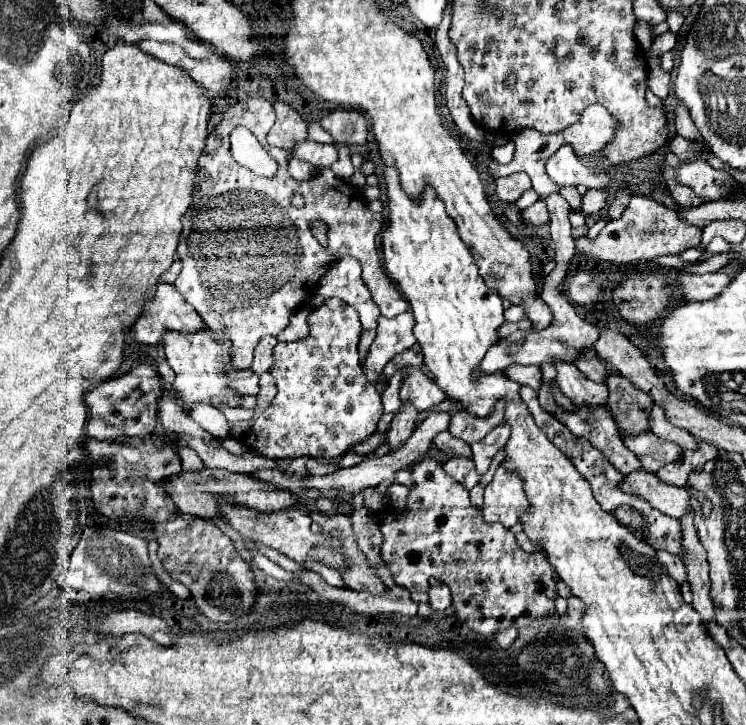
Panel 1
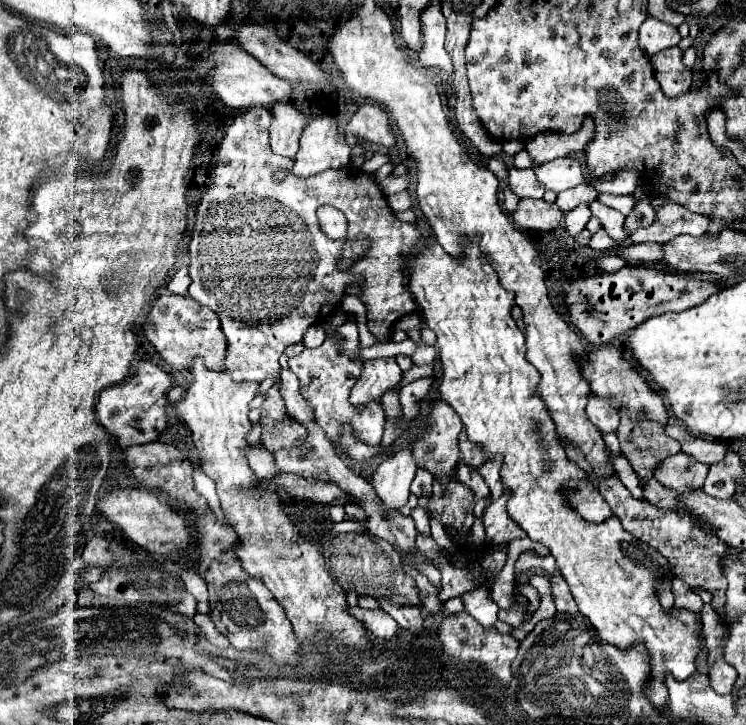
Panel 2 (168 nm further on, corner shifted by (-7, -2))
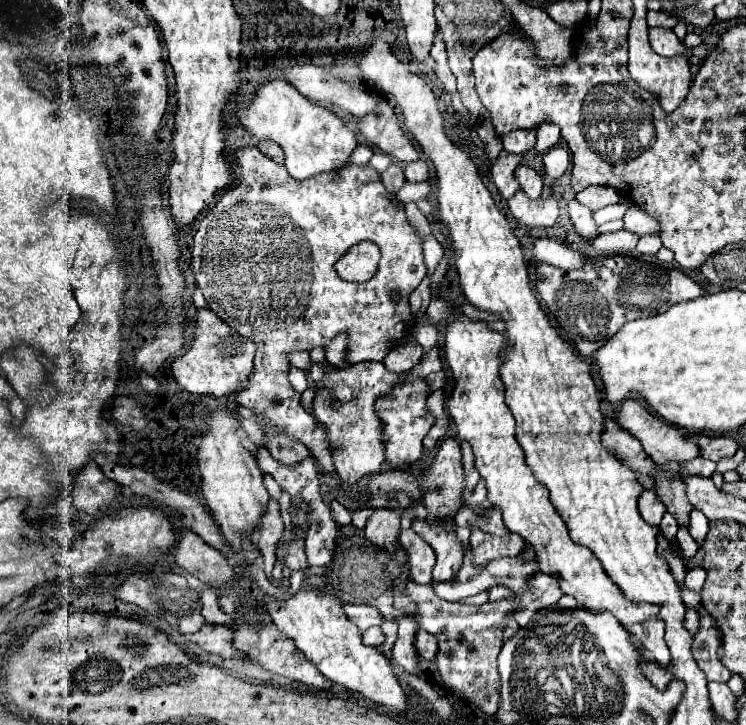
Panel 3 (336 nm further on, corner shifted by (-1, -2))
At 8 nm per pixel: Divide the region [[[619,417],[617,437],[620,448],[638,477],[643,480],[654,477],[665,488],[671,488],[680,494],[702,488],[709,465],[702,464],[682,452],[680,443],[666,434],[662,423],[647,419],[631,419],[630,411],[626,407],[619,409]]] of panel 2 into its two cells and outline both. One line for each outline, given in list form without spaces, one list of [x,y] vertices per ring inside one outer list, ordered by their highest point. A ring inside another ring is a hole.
[[[626,407],[619,409],[619,417],[617,437],[622,454],[641,479],[652,478],[658,463],[681,452],[680,443],[666,434],[662,423],[631,419]]]
[[[681,451],[658,463],[653,477],[665,488],[684,494],[685,491],[701,489],[708,471],[708,464],[702,464]]]

